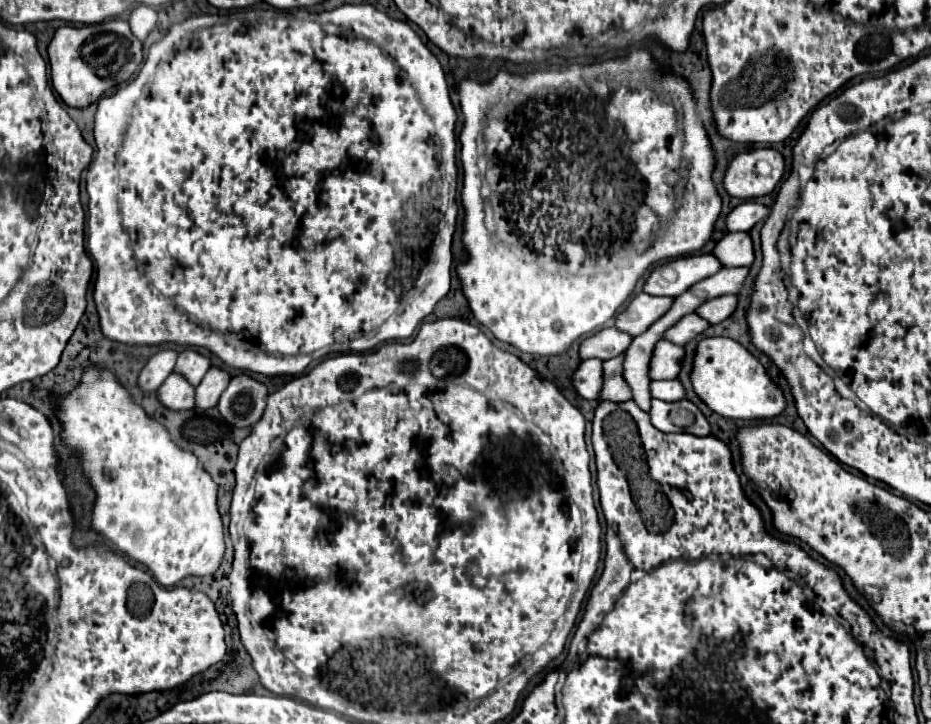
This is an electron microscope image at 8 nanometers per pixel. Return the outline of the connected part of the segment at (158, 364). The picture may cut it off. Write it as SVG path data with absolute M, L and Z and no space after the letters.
M159 350L157 354L153 354L145 364L145 368L141 370L137 378L137 386L143 392L155 392L163 384L163 380L173 372L175 360L177 360L177 352L173 350Z

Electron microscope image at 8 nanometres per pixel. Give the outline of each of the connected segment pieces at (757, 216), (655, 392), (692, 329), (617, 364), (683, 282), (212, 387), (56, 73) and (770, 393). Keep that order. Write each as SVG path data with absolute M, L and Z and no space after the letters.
M741 202L739 206L735 206L727 218L727 230L729 232L749 232L759 220L763 220L769 214L769 208L765 208L763 204L755 204L755 202Z
M663 380L663 382L651 382L651 396L659 398L663 402L675 402L685 396L685 390L679 380Z
M687 314L675 326L671 326L663 334L663 338L677 344L677 346L685 346L689 340L693 340L697 334L701 334L707 328L709 328L709 324L703 318L699 318L697 314Z
M617 356L613 360L603 362L603 390L599 400L609 400L609 402L625 402L631 400L631 390L627 382L623 380L623 356Z
M693 254L671 260L651 270L643 284L643 292L651 296L679 296L695 282L719 272L719 260L713 254Z
M211 368L203 380L199 382L199 386L195 388L195 408L199 410L207 410L217 406L223 390L227 388L229 382L229 374L219 370L219 368Z
M113 18L89 26L61 26L49 42L49 68L51 84L67 106L83 108L97 102L103 92L123 86L143 64L143 44L137 40L129 24L121 18Z
M703 338L697 348L695 348L695 356L693 356L693 370L689 374L691 384L695 394L719 416L723 418L735 418L735 420L765 420L765 418L773 418L777 414L783 412L785 408L785 398L781 394L781 390L771 382L771 378L767 376L765 368L759 364L759 360L747 352L739 342L731 340L731 338Z

